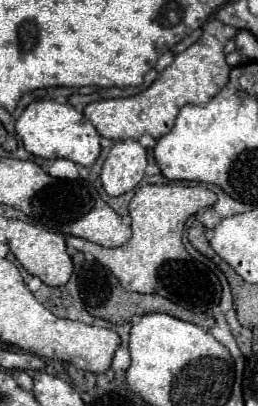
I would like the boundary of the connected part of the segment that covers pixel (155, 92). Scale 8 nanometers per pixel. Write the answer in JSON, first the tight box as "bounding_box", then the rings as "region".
{"bounding_box":[84,19,238,139],"region":[[[212,19],[202,27],[202,31],[202,37],[186,51],[178,53],[172,65],[168,65],[146,91],[134,97],[90,103],[84,107],[84,117],[102,137],[108,139],[140,139],[144,133],[150,133],[154,139],[166,135],[174,127],[174,119],[180,107],[188,103],[206,105],[228,83],[230,65],[224,59],[224,45],[228,39],[236,37],[238,29]]]}

